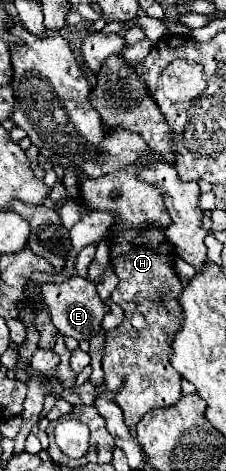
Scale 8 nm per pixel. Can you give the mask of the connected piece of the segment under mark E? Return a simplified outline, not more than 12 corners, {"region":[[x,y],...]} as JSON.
{"region":[[81,275],[41,287],[57,331],[99,331],[109,307]]}

